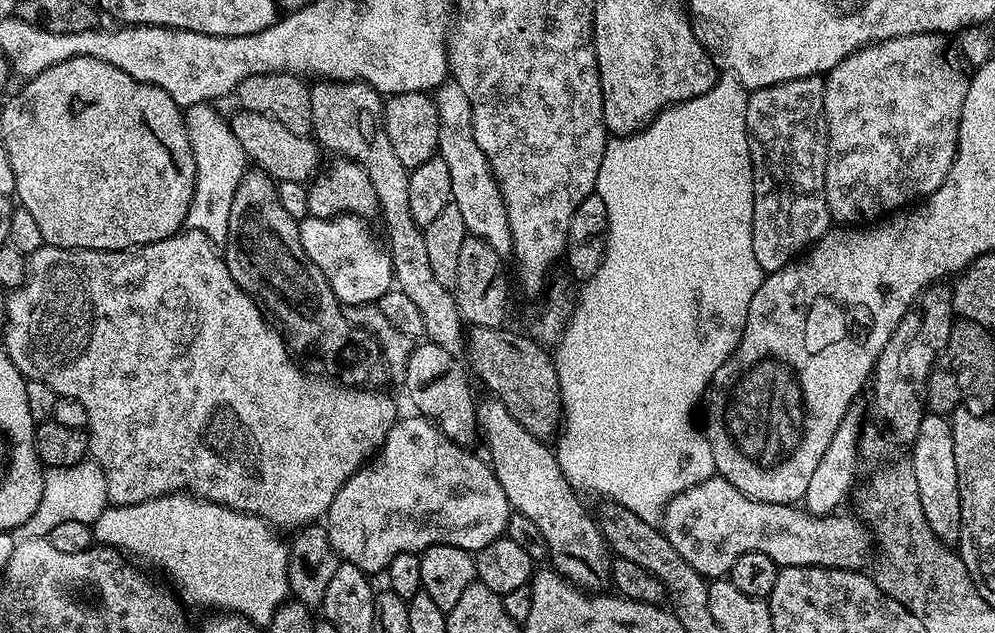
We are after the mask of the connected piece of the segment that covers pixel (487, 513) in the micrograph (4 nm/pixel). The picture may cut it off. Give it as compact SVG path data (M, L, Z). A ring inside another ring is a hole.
M419 414L411 415L397 419L380 451L344 483L326 513L330 546L343 563L358 566L365 574L383 573L398 554L419 554L435 544L458 546L477 554L508 530L510 505L506 490L502 490L491 467L471 456L465 445L455 444L439 424Z

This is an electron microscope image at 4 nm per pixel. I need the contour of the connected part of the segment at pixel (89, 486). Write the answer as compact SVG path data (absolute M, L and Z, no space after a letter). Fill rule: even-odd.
M86 458L74 466L50 468L44 474L42 502L38 502L38 510L34 510L34 514L22 522L22 526L15 528L14 536L17 541L42 540L61 522L86 522L93 525L109 507L106 474L95 460Z

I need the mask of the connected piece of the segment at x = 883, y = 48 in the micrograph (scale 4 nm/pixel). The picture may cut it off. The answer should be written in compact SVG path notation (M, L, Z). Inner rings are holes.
M934 32L881 40L859 48L823 77L824 113L828 123L824 189L833 221L844 226L875 221L903 209L909 202L923 201L946 182L956 157L962 102L970 80L943 56L944 40L943 35Z

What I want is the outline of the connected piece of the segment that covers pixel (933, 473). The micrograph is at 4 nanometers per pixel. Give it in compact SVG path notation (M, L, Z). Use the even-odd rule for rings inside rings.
M926 414L920 419L918 438L910 449L910 463L914 479L918 481L918 499L922 502L922 514L941 543L953 545L960 539L962 502L958 498L958 466L954 466L954 438L952 422L944 414Z

